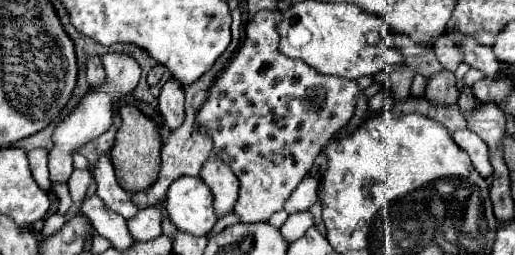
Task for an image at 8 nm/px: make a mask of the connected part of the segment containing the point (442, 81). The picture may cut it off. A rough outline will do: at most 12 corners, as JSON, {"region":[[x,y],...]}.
{"region":[[447,69],[427,81],[425,97],[439,105],[457,103],[455,75]]}

